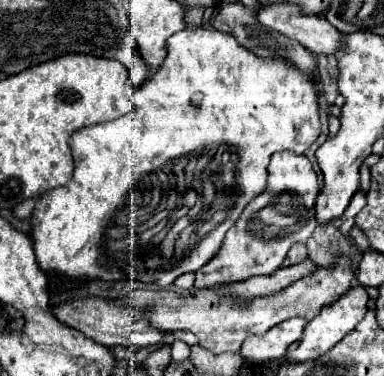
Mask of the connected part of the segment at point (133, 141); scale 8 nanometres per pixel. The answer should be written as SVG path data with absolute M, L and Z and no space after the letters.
M184 29L180 33L174 33L168 39L168 55L146 83L142 83L134 95L134 109L114 121L88 125L70 137L70 149L74 157L74 175L66 187L58 187L48 191L40 197L34 215L32 215L32 239L34 239L34 251L38 257L38 263L44 271L56 271L64 273L68 277L96 277L104 281L118 281L120 275L126 277L126 265L128 265L128 279L136 279L142 283L158 285L160 289L168 289L176 277L198 271L204 263L208 263L218 249L222 247L226 231L236 223L236 219L242 215L244 207L266 189L266 177L268 177L268 159L276 151L294 151L298 155L306 153L306 149L320 137L320 105L318 99L322 97L320 83L308 75L302 73L296 65L292 65L284 57L270 57L262 59L242 45L232 35L216 29Z

